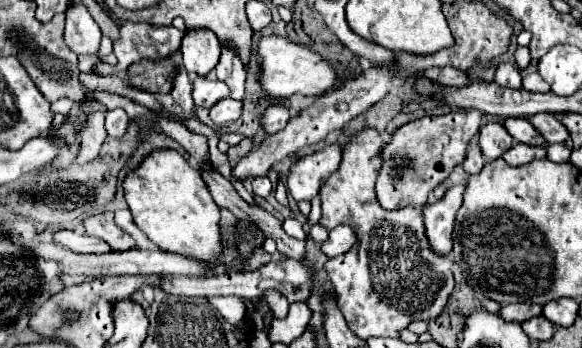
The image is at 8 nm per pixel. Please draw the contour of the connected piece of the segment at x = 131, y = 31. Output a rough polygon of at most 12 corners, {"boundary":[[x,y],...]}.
{"boundary":[[122,22],[114,42],[118,64],[94,73],[126,78],[144,58],[164,58],[182,44],[174,26]]}

